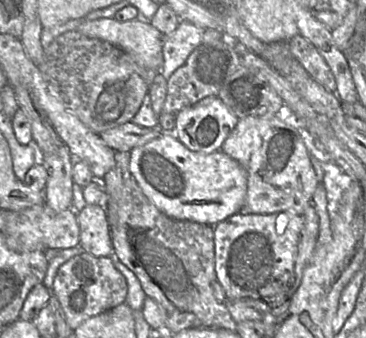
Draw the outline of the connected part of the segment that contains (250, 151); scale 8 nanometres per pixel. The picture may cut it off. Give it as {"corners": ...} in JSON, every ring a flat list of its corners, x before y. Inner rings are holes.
{"corners":[[286,104,274,115,247,116,239,119,220,150,239,162,246,170,247,193,241,213,272,214,288,211,302,215,305,212,318,185,318,179,308,151,305,129,298,125,298,120]]}

